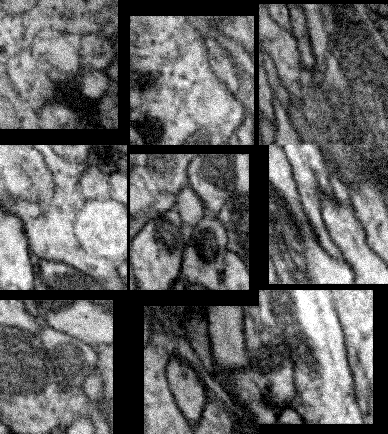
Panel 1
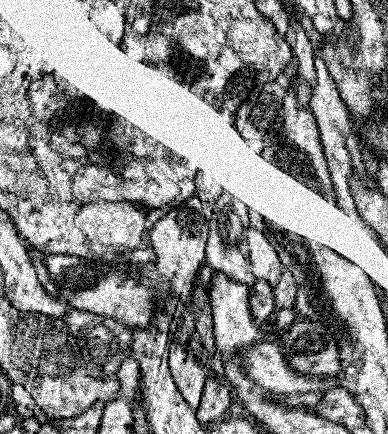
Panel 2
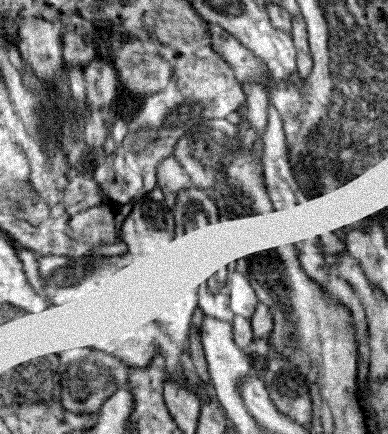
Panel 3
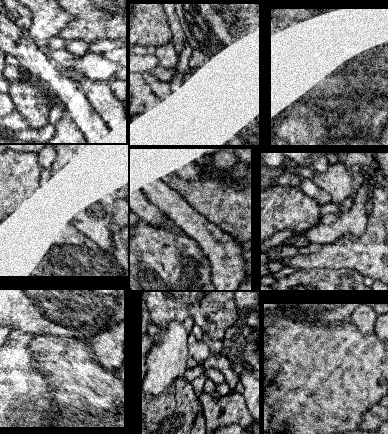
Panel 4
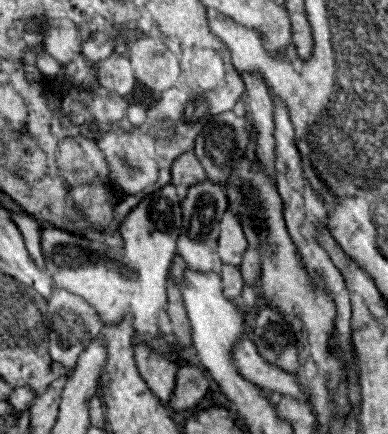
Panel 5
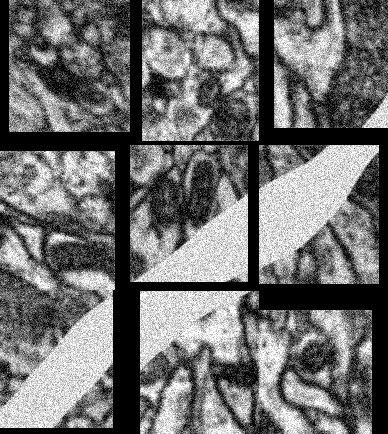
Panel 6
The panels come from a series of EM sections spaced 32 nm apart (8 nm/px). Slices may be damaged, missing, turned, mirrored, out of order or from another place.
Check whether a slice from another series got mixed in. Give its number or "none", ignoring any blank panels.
4

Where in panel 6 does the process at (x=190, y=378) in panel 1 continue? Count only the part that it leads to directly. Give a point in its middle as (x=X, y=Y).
(x=240, y=399)

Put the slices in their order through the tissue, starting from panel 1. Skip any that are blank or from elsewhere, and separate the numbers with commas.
1, 2, 3, 5, 6

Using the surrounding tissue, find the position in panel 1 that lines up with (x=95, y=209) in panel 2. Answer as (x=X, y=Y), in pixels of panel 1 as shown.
(x=92, y=212)

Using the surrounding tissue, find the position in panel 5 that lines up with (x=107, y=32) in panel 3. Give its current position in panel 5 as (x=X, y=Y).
(x=125, y=32)

